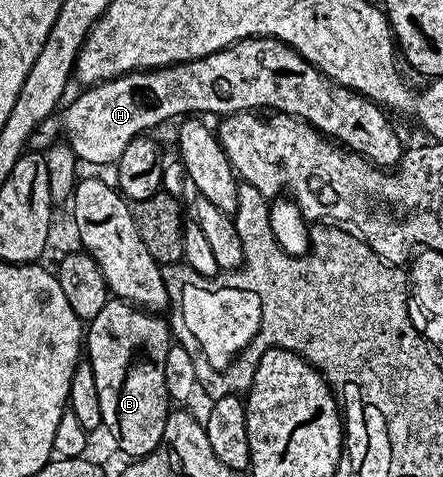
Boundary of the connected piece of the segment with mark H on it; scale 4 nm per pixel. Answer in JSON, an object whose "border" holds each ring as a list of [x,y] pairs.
{"border":[[[249,37],[247,40],[237,41],[233,46],[229,46],[226,49],[221,49],[218,52],[212,53],[209,56],[200,57],[197,60],[182,61],[179,64],[171,66],[161,66],[155,70],[137,70],[133,73],[125,73],[123,76],[113,77],[109,81],[97,82],[97,84],[88,86],[85,90],[82,90],[69,105],[68,103],[64,106],[64,109],[60,112],[60,115],[54,115],[48,117],[47,119],[40,121],[36,125],[36,128],[33,130],[29,136],[27,142],[28,148],[32,152],[42,152],[43,150],[50,150],[57,142],[56,139],[62,129],[67,143],[66,146],[70,149],[70,152],[76,154],[80,162],[85,162],[91,165],[113,165],[116,164],[116,161],[123,155],[123,150],[127,147],[127,144],[131,139],[140,136],[142,133],[151,131],[149,129],[173,118],[176,119],[188,116],[188,115],[206,115],[205,113],[211,113],[215,117],[229,116],[232,113],[242,113],[250,111],[259,111],[261,107],[269,107],[271,111],[285,113],[289,116],[300,117],[301,120],[308,122],[309,125],[313,125],[316,129],[320,130],[321,133],[324,133],[326,137],[335,140],[338,144],[341,144],[344,148],[352,150],[354,153],[361,154],[365,160],[372,161],[372,163],[377,168],[394,168],[396,164],[400,161],[402,154],[405,150],[404,143],[401,143],[401,139],[398,133],[395,131],[392,123],[389,121],[389,116],[384,108],[380,105],[375,104],[371,100],[367,100],[366,97],[359,96],[357,92],[351,91],[349,88],[343,87],[341,84],[333,83],[329,77],[323,75],[318,71],[313,64],[309,61],[303,59],[302,56],[298,55],[297,52],[289,45],[283,43],[281,40],[276,40],[273,37]]]}

